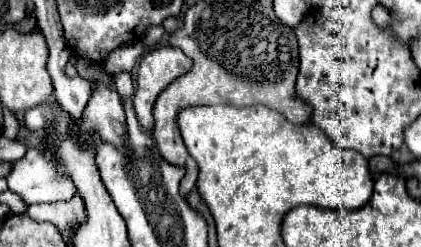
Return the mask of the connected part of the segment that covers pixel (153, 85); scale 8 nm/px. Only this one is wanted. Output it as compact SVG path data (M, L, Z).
M170 44L158 46L142 58L136 78L134 110L144 130L152 130L154 126L152 106L158 94L176 78L188 74L190 68L192 68L192 60L180 48L174 48Z

